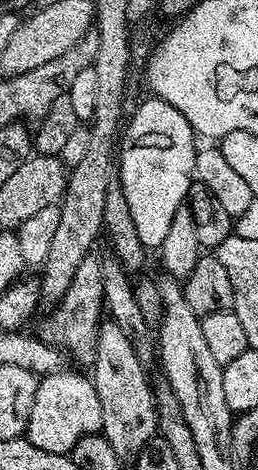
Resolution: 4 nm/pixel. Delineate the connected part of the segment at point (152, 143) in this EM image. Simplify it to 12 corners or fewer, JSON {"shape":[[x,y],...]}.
{"shape":[[165,99],[131,115],[118,178],[139,240],[166,241],[198,136]]}

